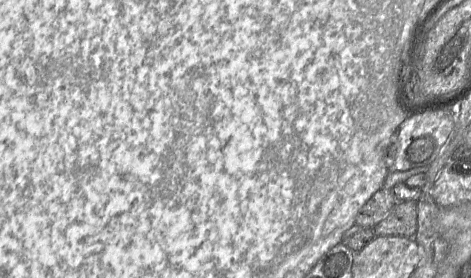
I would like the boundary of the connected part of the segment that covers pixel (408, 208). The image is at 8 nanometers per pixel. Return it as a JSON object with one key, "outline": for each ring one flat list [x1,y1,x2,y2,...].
{"outline":[[398,201,390,214,373,227,376,236,414,238,417,230,416,202]]}

